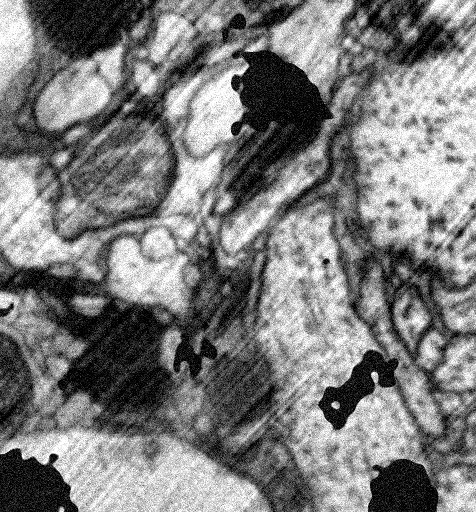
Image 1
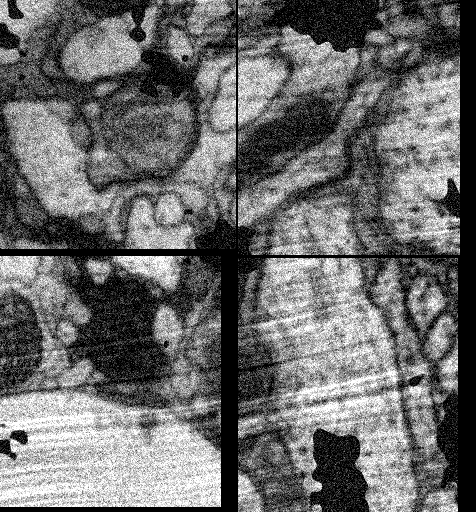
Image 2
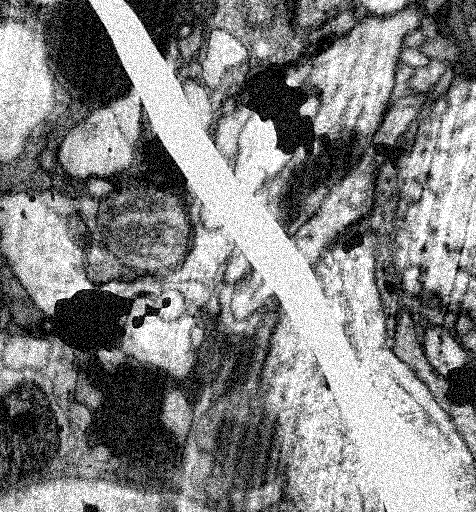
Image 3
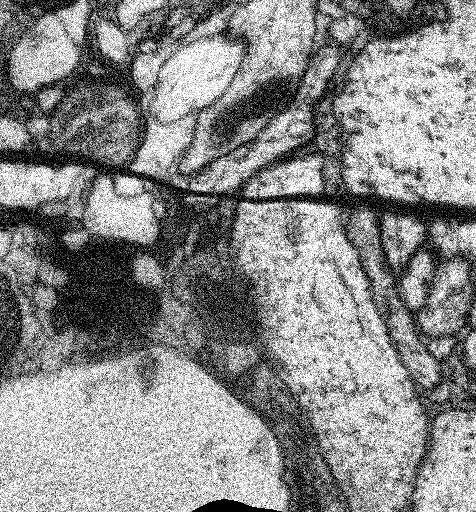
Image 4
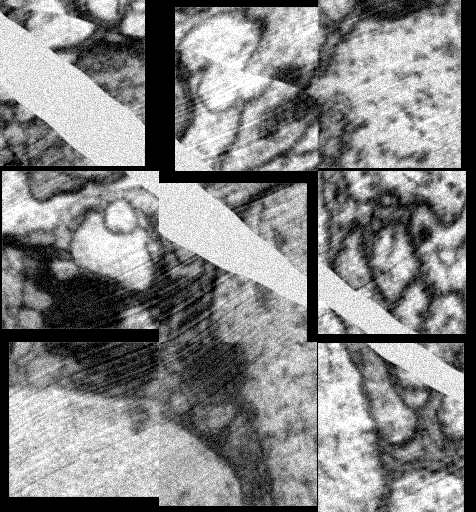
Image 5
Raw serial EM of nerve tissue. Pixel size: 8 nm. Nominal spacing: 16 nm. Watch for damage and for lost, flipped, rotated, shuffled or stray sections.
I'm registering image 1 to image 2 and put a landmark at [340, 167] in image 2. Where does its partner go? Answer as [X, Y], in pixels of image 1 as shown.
[323, 169]

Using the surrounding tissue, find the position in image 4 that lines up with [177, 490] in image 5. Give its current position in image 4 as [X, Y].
[200, 442]

